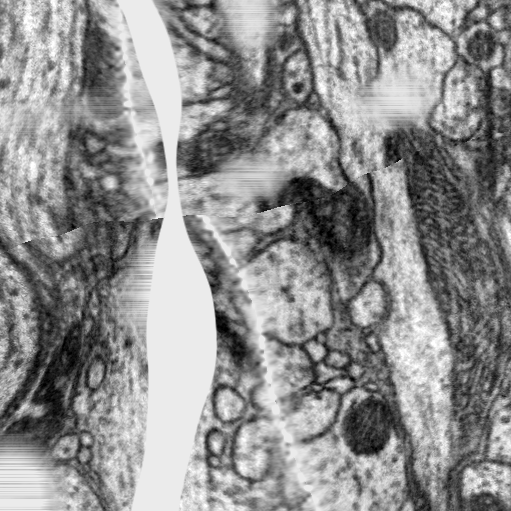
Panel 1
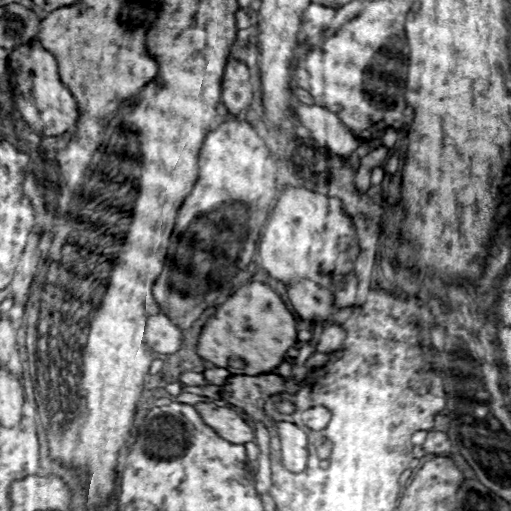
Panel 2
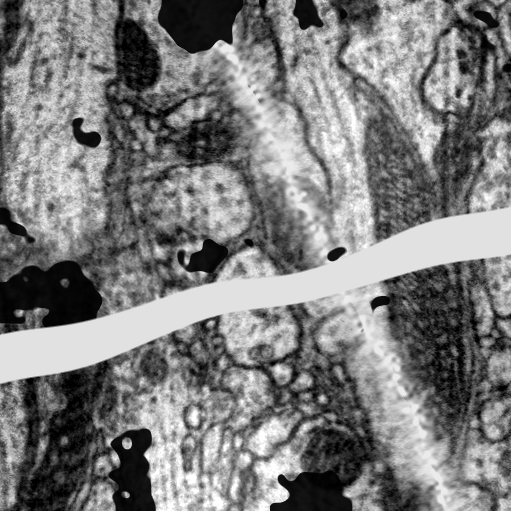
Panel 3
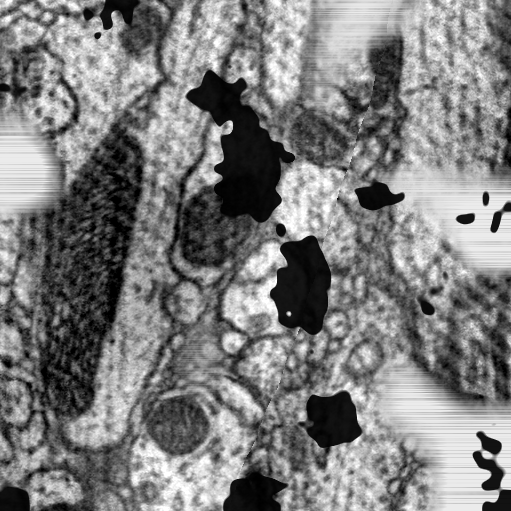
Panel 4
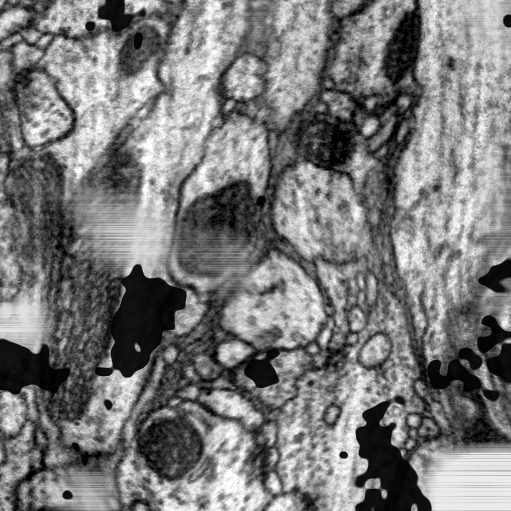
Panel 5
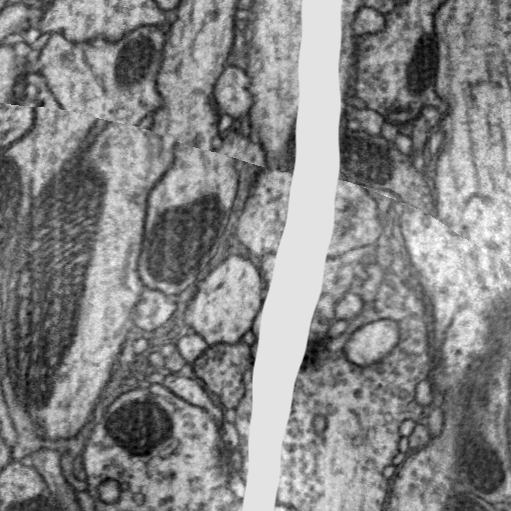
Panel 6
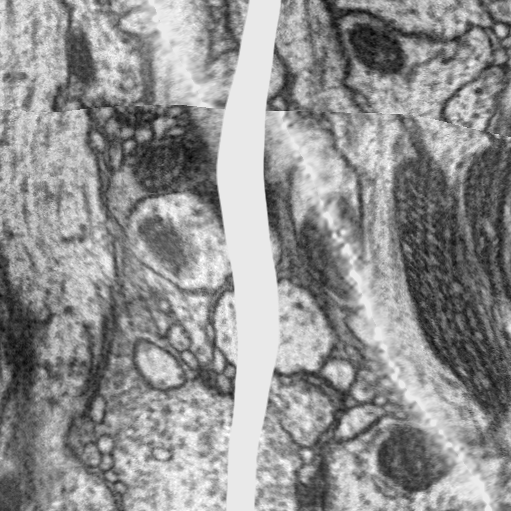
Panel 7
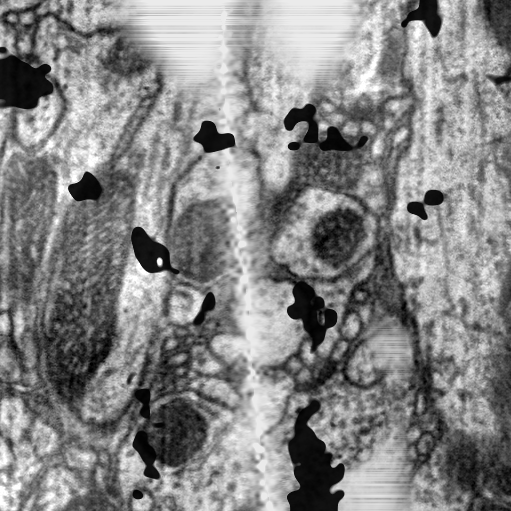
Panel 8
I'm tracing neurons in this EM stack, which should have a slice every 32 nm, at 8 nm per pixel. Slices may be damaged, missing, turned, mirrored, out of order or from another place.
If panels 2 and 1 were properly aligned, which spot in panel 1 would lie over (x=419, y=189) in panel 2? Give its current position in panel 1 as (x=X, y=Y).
(x=52, y=195)

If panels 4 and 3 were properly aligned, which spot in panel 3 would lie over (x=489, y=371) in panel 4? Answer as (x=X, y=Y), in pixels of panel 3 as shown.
(x=39, y=393)

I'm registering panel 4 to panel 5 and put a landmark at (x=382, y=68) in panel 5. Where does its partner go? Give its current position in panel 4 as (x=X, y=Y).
(x=371, y=61)

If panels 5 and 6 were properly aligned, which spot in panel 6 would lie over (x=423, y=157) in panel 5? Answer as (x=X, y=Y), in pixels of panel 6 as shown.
(x=458, y=167)

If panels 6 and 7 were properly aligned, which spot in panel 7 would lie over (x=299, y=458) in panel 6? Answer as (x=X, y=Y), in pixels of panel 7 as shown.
(x=263, y=481)

